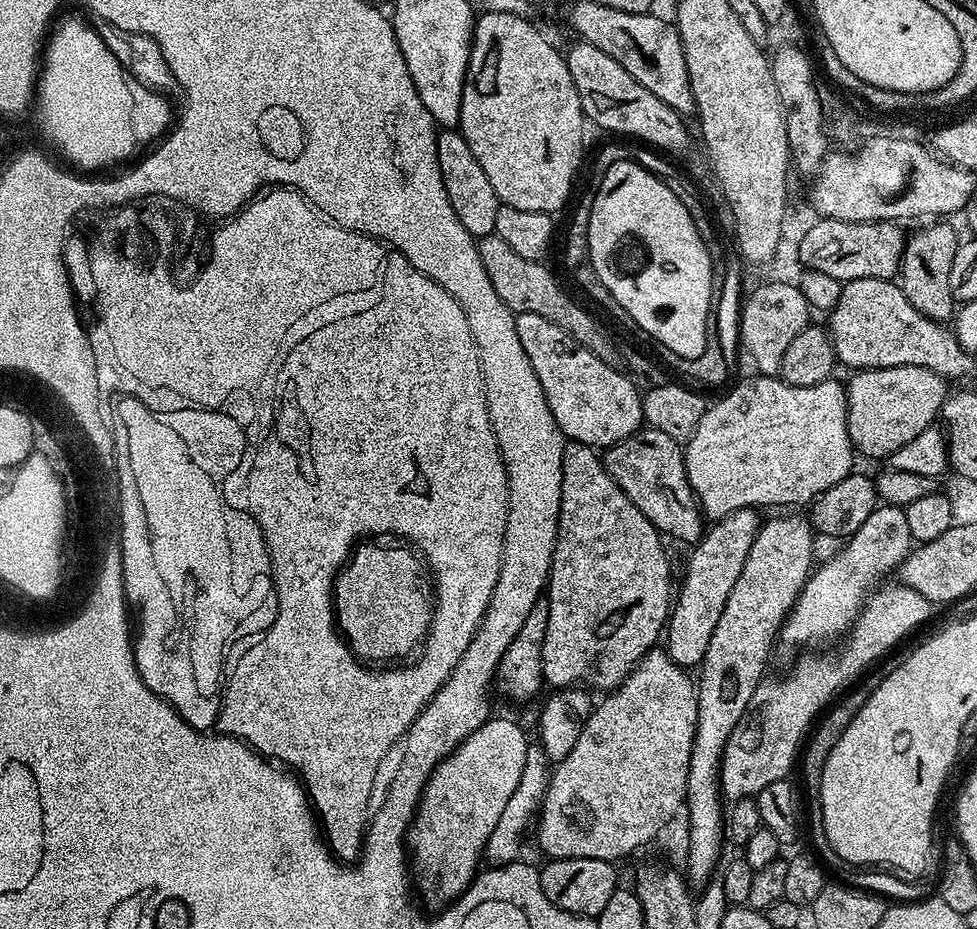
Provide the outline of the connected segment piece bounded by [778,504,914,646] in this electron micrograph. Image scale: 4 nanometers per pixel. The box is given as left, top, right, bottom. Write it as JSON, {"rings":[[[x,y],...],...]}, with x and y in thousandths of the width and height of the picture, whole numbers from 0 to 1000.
{"rings":[[[916,543],[898,545],[877,573],[863,582],[862,588],[861,594],[854,595],[840,611],[838,608],[823,628],[823,634],[798,677],[796,689],[799,694],[843,693],[867,681],[880,664],[888,643],[902,628],[900,624],[912,616],[914,619],[936,589],[925,548]]]}

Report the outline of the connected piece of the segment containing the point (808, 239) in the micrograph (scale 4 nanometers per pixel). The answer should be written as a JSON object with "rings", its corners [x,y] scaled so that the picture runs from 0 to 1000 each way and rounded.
{"rings":[[[842,234],[836,238],[836,241],[824,248],[819,258],[819,280],[824,290],[849,295],[861,306],[878,299],[913,301],[918,298],[927,262],[927,252],[924,252],[918,240],[872,240]]]}

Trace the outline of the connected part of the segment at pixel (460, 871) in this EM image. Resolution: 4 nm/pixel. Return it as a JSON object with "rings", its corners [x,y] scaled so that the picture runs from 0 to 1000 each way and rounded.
{"rings":[[[501,773],[443,829],[442,836],[434,844],[430,864],[426,867],[426,877],[418,889],[416,917],[420,922],[420,939],[425,955],[426,952],[430,955],[435,971],[443,973],[446,980],[462,973],[487,946],[492,933],[490,930],[493,930],[497,902],[502,902],[506,889],[510,889],[510,881],[518,863],[522,863],[526,849],[534,839],[534,825],[538,825],[541,804],[539,790],[526,776]]]}

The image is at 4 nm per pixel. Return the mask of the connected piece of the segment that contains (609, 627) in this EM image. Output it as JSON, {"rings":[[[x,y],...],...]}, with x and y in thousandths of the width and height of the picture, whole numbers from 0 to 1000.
{"rings":[[[578,477],[575,484],[575,540],[571,553],[571,575],[565,597],[565,611],[561,615],[559,630],[561,668],[555,691],[555,721],[558,733],[569,740],[566,742],[581,743],[577,741],[585,741],[589,736],[599,736],[602,741],[618,741],[617,743],[632,741],[647,724],[655,709],[672,696],[671,688],[675,685],[677,688],[690,649],[688,607],[684,604],[684,594],[680,591],[680,584],[682,584],[681,578],[667,565],[665,558],[661,558],[661,553],[657,553],[657,549],[653,549],[653,545],[649,545],[649,540],[645,540],[645,536],[641,536],[637,523],[633,523],[633,519],[628,519],[628,515],[624,515],[624,510],[618,505],[615,488],[611,483],[605,482],[603,478]]]}

